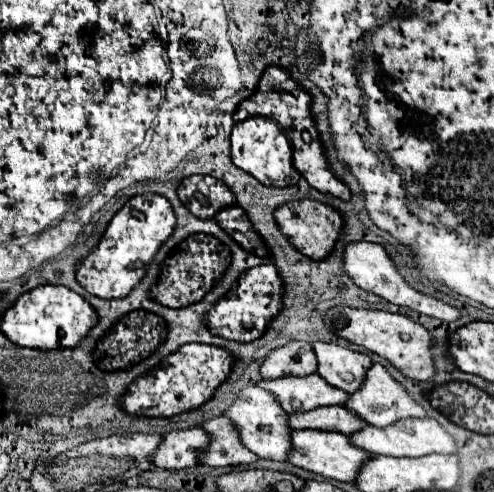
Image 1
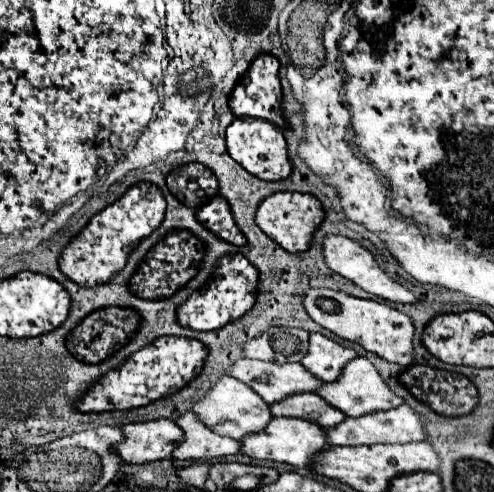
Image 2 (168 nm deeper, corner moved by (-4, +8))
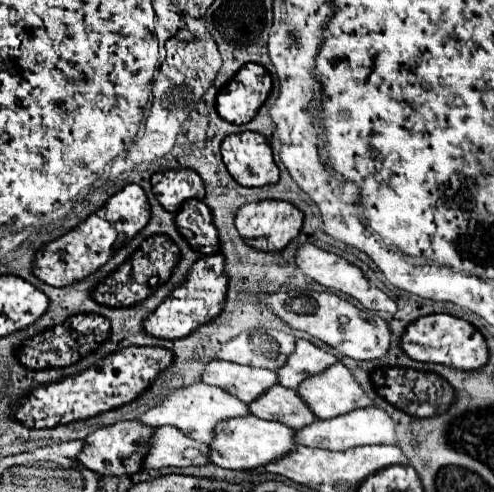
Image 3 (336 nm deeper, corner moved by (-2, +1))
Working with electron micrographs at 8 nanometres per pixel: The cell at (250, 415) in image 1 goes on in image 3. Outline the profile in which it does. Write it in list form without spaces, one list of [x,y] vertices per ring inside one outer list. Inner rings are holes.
[[[197,383],[197,385],[189,385],[189,387],[183,387],[179,391],[169,393],[165,403],[149,409],[139,421],[145,423],[145,425],[151,425],[151,427],[173,425],[173,427],[181,429],[185,435],[189,435],[191,439],[209,445],[215,439],[215,427],[221,421],[235,419],[235,417],[247,417],[247,415],[251,415],[249,405],[241,403],[241,399],[235,399],[227,391],[221,391],[221,387],[207,385],[207,383]]]

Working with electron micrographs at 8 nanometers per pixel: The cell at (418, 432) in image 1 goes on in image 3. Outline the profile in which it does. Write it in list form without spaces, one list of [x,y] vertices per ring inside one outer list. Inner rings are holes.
[[[367,407],[351,411],[349,415],[339,415],[337,419],[317,419],[305,429],[297,431],[297,443],[305,447],[319,447],[319,449],[333,449],[345,451],[361,445],[397,445],[397,429],[395,421],[389,417],[387,411],[379,407]]]

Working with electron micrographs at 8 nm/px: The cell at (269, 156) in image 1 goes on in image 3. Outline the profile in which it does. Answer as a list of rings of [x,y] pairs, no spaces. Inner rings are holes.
[[[241,131],[227,135],[221,143],[221,155],[239,185],[261,187],[279,181],[271,145],[261,133]]]

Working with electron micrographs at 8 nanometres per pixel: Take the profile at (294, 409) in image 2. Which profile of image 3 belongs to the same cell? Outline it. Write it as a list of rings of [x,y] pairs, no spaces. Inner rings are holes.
[[[277,385],[273,391],[265,391],[265,395],[261,395],[257,403],[251,403],[249,409],[251,409],[251,415],[259,419],[279,421],[293,429],[303,429],[317,421],[315,413],[299,397],[299,393],[283,385]]]

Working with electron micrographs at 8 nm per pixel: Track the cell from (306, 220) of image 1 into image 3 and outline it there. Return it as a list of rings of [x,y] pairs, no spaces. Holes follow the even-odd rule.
[[[257,201],[245,205],[235,219],[235,227],[241,237],[255,249],[261,251],[283,251],[301,231],[303,227],[303,213],[287,201]]]

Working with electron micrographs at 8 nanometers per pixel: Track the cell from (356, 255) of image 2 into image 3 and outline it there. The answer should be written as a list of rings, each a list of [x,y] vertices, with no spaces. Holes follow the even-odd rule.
[[[305,243],[305,245],[299,247],[299,251],[295,255],[295,261],[303,269],[303,273],[309,275],[311,279],[315,279],[317,283],[355,297],[363,307],[367,307],[371,311],[385,311],[385,313],[391,313],[391,315],[397,311],[397,303],[391,297],[387,297],[381,289],[371,285],[357,265],[349,263],[347,259],[343,259],[343,257],[339,257],[335,253],[329,253],[329,251],[323,251],[323,249],[319,249],[319,247],[311,245],[311,243]]]

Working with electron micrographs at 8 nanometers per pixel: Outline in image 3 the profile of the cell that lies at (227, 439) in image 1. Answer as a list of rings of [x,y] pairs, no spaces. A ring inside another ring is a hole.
[[[159,427],[151,439],[151,451],[147,453],[143,467],[187,467],[187,465],[207,465],[209,445],[189,439],[177,427]]]

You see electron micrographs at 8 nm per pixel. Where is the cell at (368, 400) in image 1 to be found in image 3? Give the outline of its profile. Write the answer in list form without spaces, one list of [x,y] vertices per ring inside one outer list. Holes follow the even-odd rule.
[[[341,361],[325,373],[305,379],[305,383],[297,387],[297,393],[305,403],[309,403],[311,411],[315,411],[319,419],[333,419],[337,415],[375,405]]]

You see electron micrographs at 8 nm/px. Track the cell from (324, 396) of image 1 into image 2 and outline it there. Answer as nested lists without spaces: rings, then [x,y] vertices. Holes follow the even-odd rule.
[[[239,358],[227,372],[243,384],[249,384],[267,404],[283,400],[297,392],[313,392],[321,380],[301,364],[275,364],[265,360]]]

